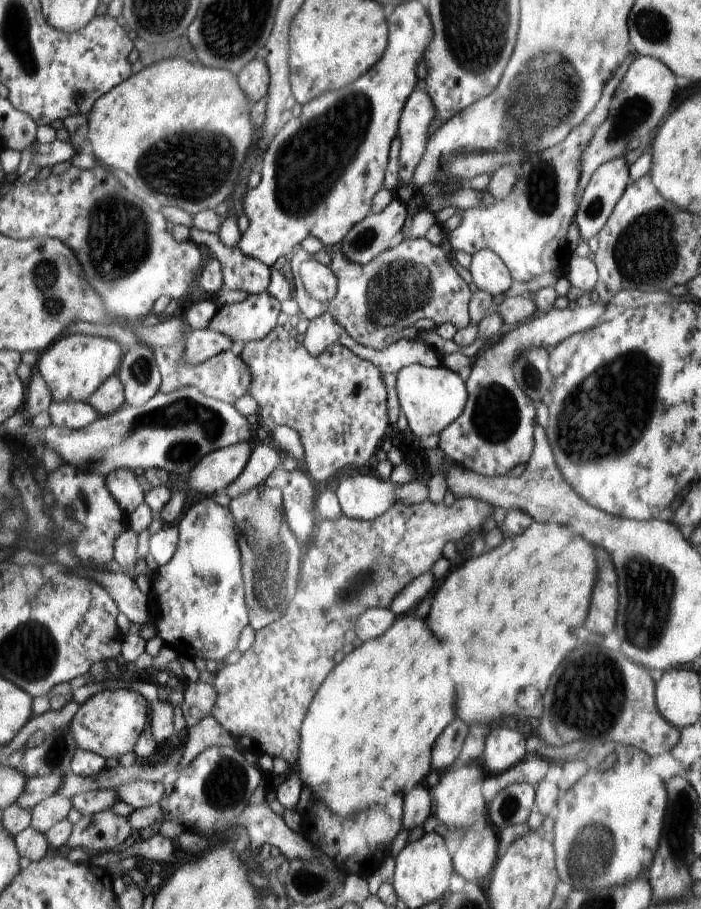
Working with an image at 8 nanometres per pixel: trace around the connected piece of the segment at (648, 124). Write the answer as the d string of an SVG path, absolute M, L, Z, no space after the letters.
M635 54L626 71L622 84L614 93L613 100L609 102L608 116L593 134L592 141L589 142L588 149L584 152L582 160L584 168L582 168L581 185L579 186L582 192L588 186L593 174L602 165L627 154L628 142L632 142L635 138L639 138L641 141L648 140L650 132L660 124L660 120L670 110L676 84L674 84L674 74L669 66L657 58Z

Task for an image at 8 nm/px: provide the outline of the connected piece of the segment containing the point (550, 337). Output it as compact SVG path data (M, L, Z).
M592 302L586 308L572 304L564 310L554 308L547 313L542 312L542 316L532 317L530 322L505 329L503 338L478 356L469 378L465 380L469 400L464 412L439 434L437 447L446 457L465 469L487 477L514 475L512 468L529 462L535 445L536 406L518 384L513 364L527 349L560 345L573 334L582 334L590 329L605 309L604 303L598 302Z

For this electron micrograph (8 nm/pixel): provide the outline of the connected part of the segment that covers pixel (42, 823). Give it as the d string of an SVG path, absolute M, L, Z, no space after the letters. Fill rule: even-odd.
M56 792L31 810L31 827L44 835L57 822L66 819L73 809L72 800Z

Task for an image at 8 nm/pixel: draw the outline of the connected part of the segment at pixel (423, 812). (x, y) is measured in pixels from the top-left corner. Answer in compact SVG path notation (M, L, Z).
M414 786L410 790L407 790L403 795L403 828L408 832L411 832L413 828L418 828L422 826L424 821L432 814L434 810L434 800L430 797L430 792L428 787L424 786Z

